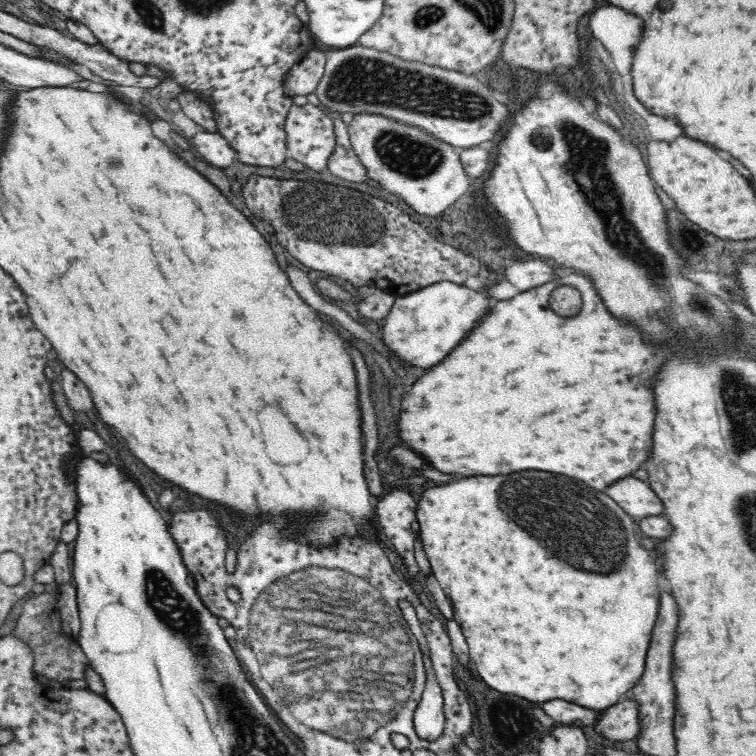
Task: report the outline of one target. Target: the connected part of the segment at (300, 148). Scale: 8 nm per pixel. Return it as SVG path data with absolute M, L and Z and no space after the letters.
M306 103L303 106L292 105L285 120L287 136L287 156L303 162L309 168L324 172L327 158L335 145L333 119L325 114L325 110Z

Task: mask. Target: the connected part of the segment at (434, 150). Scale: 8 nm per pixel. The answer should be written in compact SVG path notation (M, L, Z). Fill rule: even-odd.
M358 114L347 126L349 141L359 158L365 173L374 187L384 188L386 192L399 196L415 211L415 216L442 216L464 192L468 192L470 178L463 171L459 161L459 147L450 146L423 130L411 125L400 124L373 114Z

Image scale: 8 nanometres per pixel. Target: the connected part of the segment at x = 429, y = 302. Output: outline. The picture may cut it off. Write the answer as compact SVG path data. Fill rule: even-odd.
M442 281L418 292L395 297L377 332L380 344L390 356L389 361L398 362L402 368L430 368L440 362L488 308L484 293L472 291L465 285Z

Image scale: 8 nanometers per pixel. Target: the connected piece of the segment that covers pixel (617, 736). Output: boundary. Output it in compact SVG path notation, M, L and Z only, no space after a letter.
M632 700L618 702L598 712L596 722L593 724L594 731L606 740L618 742L632 740L640 730L638 714L640 714L638 705Z

